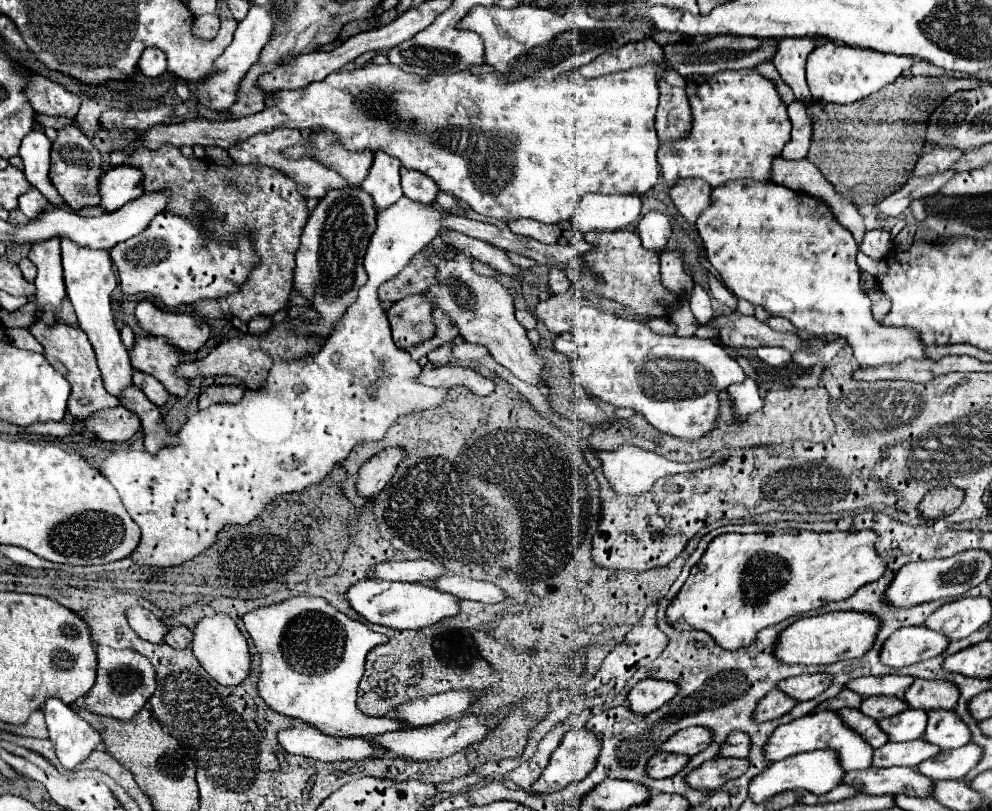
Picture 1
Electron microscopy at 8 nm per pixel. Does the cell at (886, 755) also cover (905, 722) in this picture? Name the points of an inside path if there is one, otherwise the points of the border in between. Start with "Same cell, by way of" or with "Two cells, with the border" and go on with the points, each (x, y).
Two cells, with the border (888, 741), (892, 743), (905, 743), (911, 740), (917, 740), (917, 738), (921, 738)

